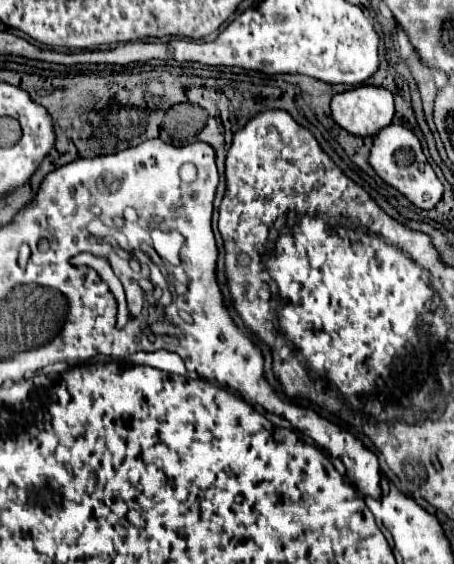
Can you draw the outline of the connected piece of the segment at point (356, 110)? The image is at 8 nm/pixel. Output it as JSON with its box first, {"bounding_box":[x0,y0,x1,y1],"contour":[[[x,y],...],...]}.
{"bounding_box":[332,85,394,135],"contour":[[[360,85],[332,99],[332,119],[352,135],[376,135],[392,123],[392,117],[394,99],[384,87]]]}

